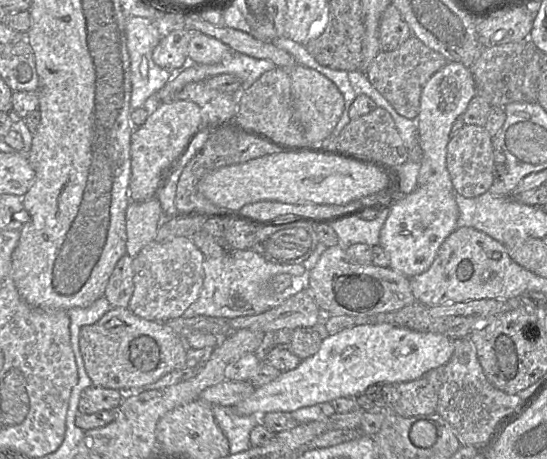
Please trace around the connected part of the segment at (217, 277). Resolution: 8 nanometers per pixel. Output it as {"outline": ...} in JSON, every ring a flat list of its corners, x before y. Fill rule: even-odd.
{"outline":[[319,242,308,259,302,264,292,265,274,264,251,249,232,251,219,258,205,258,202,265,204,278,199,297,184,311,182,317,192,318,204,315,233,319,257,315,279,306,305,287,303,279,306,277,306,273,309,273,315,267,326,249,327,247],[277,274,289,274,298,278,299,281,283,292,276,294,268,280]]}

